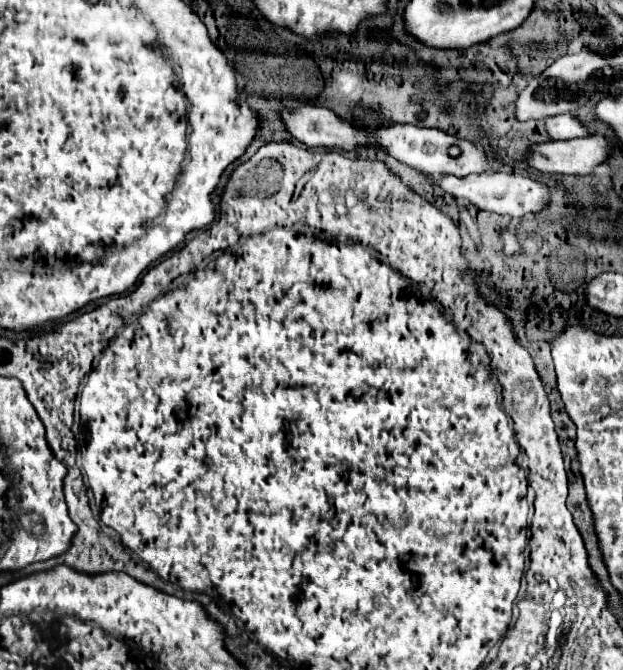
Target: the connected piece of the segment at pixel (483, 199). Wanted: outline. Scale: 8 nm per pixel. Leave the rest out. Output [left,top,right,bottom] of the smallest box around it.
[437,173,549,219]

